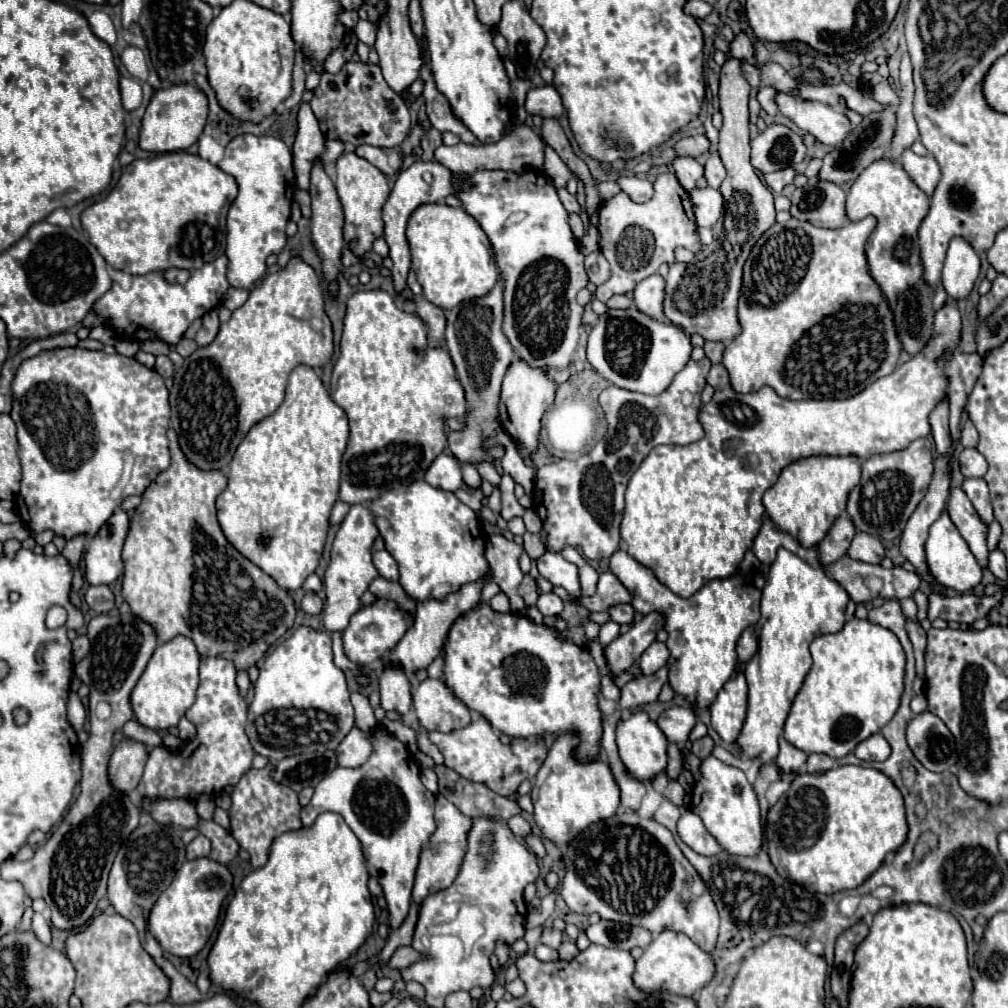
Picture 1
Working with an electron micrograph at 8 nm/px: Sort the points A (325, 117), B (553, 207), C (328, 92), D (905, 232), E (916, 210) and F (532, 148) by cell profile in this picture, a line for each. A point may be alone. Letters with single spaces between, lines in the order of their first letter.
A C
B
D E
F

